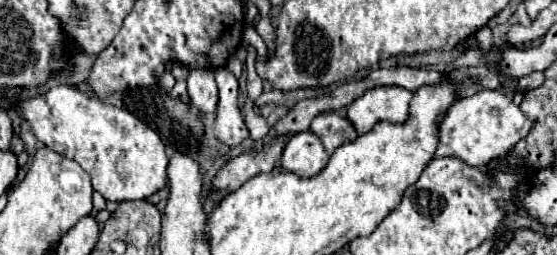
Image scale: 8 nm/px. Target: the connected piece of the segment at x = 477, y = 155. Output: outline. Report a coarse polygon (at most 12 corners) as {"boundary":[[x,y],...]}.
{"boundary":[[501,91],[457,97],[435,157],[483,167],[531,129]]}

